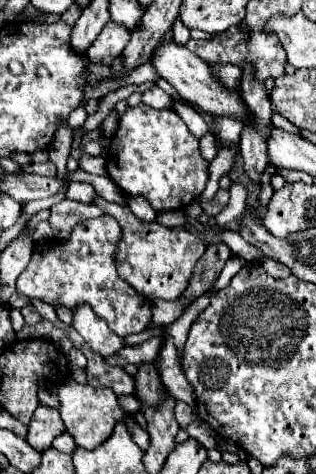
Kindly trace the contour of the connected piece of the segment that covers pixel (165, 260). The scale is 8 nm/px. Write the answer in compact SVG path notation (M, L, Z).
M95 196L93 204L121 222L123 236L117 248L117 272L121 274L121 278L149 300L177 300L179 296L183 296L193 276L195 264L205 252L205 244L195 234L183 228L165 228L159 222L141 222L131 214L129 208L107 202L101 196Z

